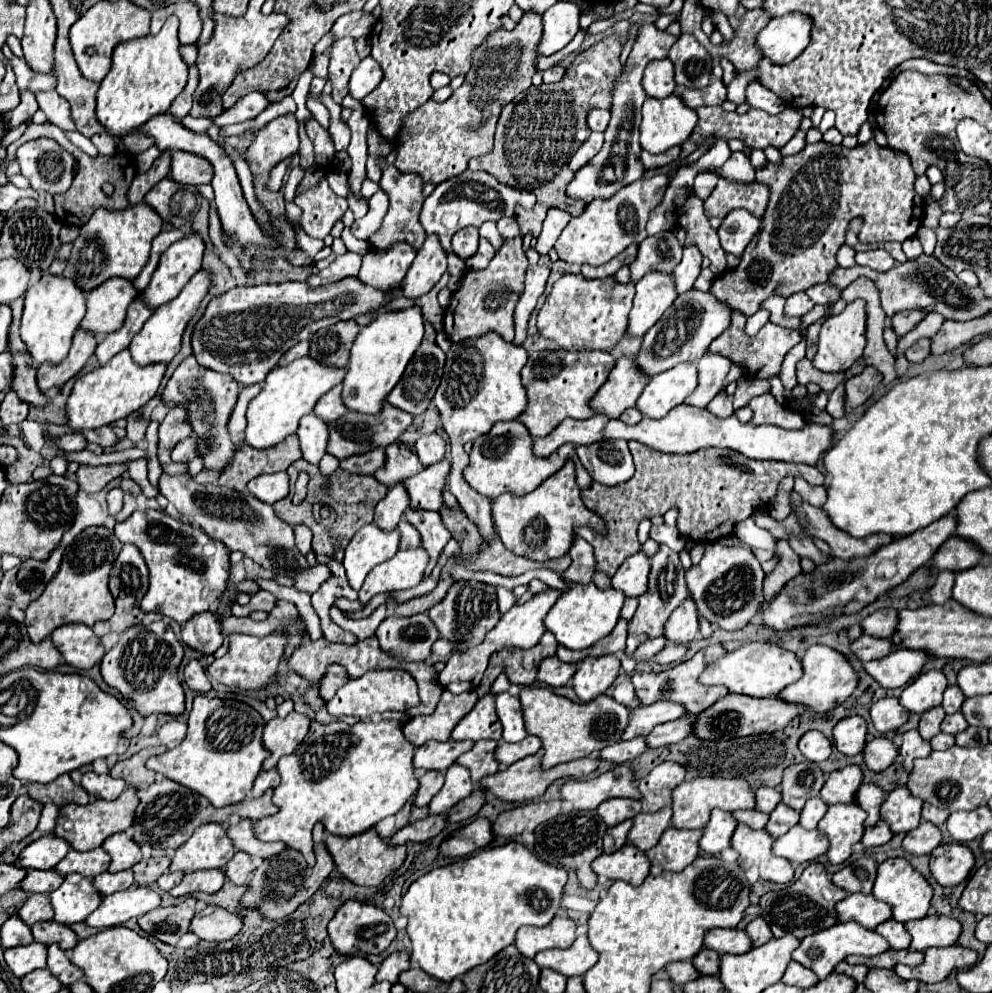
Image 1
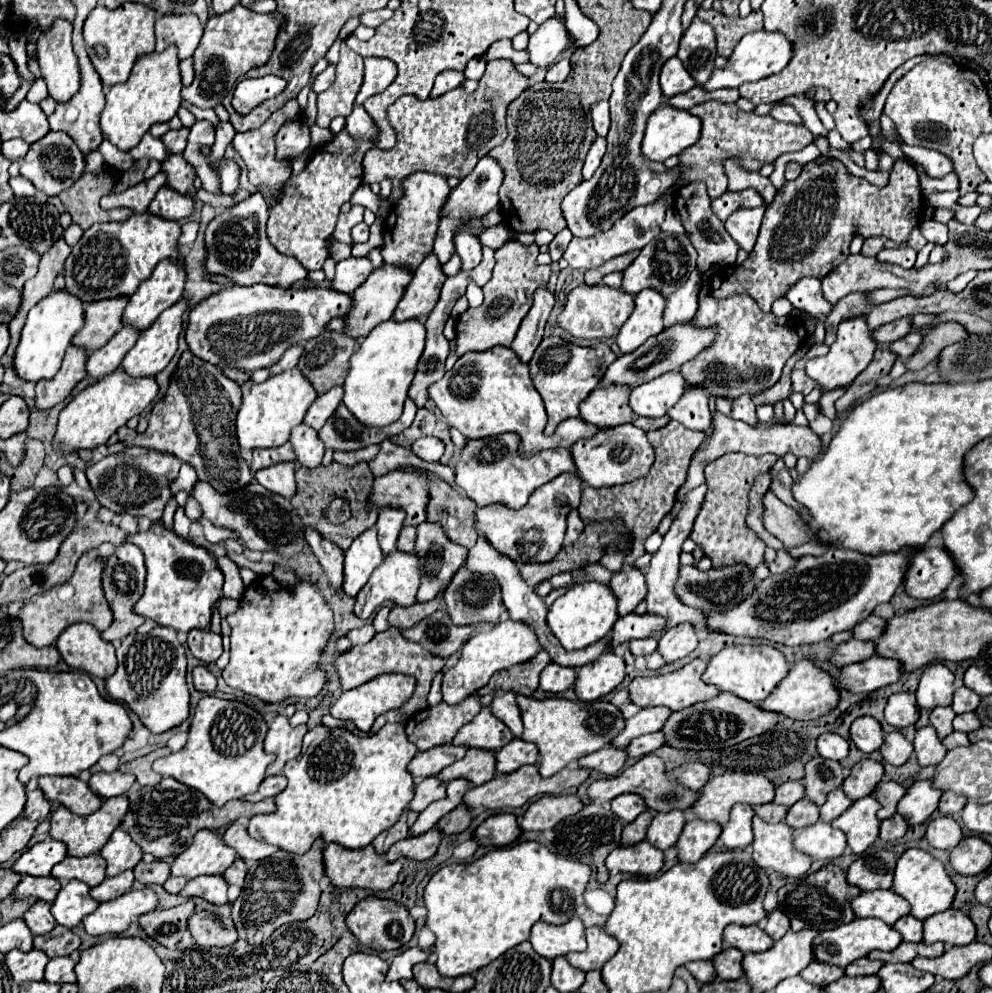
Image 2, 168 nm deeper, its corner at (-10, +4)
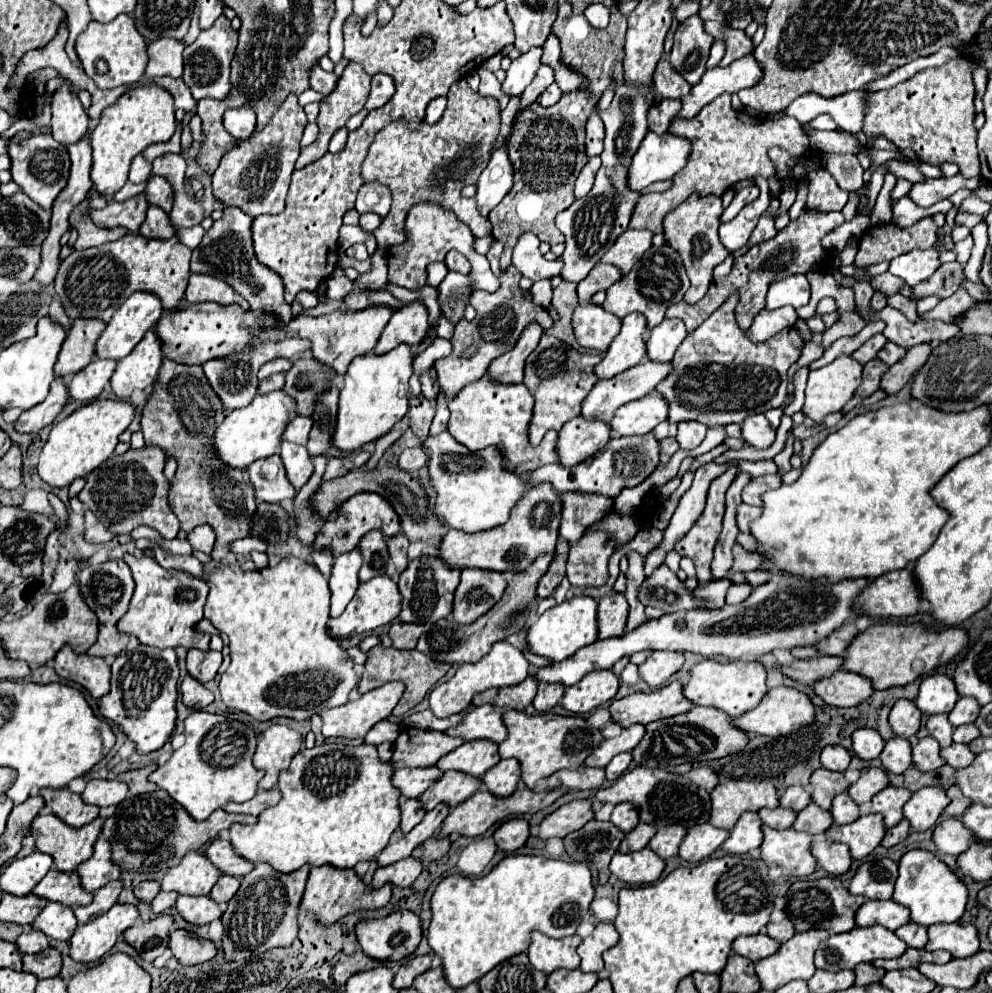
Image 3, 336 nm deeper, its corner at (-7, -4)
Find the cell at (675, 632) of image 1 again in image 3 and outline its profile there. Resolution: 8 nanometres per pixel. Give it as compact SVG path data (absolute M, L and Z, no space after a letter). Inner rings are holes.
M653 651L643 665L639 665L639 673L643 681L647 681L651 687L663 685L671 675L675 675L685 657L681 653L669 653L669 651Z

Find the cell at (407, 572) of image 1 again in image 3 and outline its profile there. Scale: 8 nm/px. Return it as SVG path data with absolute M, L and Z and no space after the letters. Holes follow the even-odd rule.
M383 573L383 575L377 575L365 583L359 585L355 597L351 599L351 603L347 605L345 613L341 617L335 617L327 623L329 627L329 633L331 637L335 639L347 639L347 637L353 637L353 635L361 635L361 633L367 633L367 631L373 631L381 625L387 625L391 621L395 621L401 613L401 593L399 593L399 587L397 587L397 581L391 579L391 575Z

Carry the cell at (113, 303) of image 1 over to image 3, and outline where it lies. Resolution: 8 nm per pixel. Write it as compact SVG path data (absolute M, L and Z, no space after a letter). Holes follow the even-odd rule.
M77 319L67 333L67 339L55 365L55 373L59 377L65 377L87 367L95 359L93 345L97 343L97 337L101 337L103 329L105 329L103 321Z

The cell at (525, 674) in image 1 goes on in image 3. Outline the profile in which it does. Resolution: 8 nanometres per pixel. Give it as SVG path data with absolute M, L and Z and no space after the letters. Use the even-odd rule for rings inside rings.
M529 675L521 685L513 685L513 687L505 687L505 689L487 689L483 693L477 693L473 697L473 705L491 703L497 707L525 711L537 693L537 685L539 685L537 679L533 675Z

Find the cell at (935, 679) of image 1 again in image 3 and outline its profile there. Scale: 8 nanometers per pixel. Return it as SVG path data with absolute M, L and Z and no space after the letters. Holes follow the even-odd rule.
M929 675L921 681L917 707L925 715L939 715L949 713L959 699L953 681L947 675Z

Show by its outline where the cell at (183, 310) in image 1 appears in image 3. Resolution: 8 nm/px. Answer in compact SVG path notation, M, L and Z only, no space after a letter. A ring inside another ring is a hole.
M155 331L145 333L143 341L135 345L129 357L117 363L111 377L111 387L119 399L129 399L135 389L147 389L155 383L159 367L163 363L161 341Z

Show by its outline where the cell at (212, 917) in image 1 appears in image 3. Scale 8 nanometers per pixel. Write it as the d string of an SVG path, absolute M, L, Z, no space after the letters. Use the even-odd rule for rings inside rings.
M177 929L177 931L171 933L169 949L179 959L181 965L205 963L205 961L209 961L209 959L213 959L217 955L217 947L215 947L213 941L193 937L185 929Z

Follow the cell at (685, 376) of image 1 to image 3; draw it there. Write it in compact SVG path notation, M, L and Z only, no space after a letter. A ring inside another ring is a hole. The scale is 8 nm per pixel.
M653 391L637 401L625 403L621 409L617 409L613 421L609 423L613 427L613 435L645 435L651 429L655 429L661 421L665 421L669 415L669 405L665 397L661 397L659 391Z

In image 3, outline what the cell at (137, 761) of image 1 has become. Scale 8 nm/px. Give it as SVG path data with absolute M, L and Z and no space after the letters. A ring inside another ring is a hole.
M157 763L153 765L147 765L147 767L141 767L141 769L135 769L135 771L127 771L127 773L121 773L119 779L125 781L129 785L129 791L133 795L141 795L141 793L151 793L157 789L157 785L153 785L147 777L157 769Z

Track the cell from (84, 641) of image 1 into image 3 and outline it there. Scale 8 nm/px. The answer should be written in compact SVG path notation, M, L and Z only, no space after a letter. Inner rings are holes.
M65 645L55 655L55 671L59 677L83 685L95 699L109 693L111 667L101 657L93 657L87 653L73 653L69 645Z

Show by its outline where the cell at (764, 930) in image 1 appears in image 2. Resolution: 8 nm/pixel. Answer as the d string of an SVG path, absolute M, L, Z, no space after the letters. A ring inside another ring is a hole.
M772 911L768 917L766 917L766 923L764 923L764 931L774 939L782 939L786 935L786 931L790 929L790 921L784 913L780 911Z

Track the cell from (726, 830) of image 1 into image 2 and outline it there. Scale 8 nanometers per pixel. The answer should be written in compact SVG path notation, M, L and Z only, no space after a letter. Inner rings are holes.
M734 805L730 821L724 825L720 843L726 849L744 849L752 843L752 817L754 809L748 805Z

